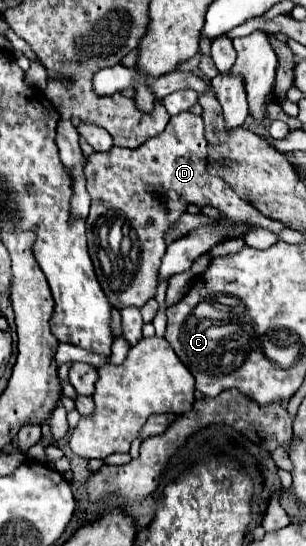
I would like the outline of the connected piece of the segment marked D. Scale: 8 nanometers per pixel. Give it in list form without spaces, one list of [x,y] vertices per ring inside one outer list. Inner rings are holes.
[[[190,112],[172,116],[166,130],[150,140],[146,140],[140,148],[118,148],[112,146],[108,152],[96,152],[88,158],[88,164],[84,168],[86,174],[86,190],[90,194],[90,214],[86,218],[88,228],[88,252],[94,264],[94,272],[98,276],[98,282],[108,296],[108,302],[122,310],[128,306],[142,308],[150,298],[156,294],[158,284],[158,270],[160,260],[166,252],[164,232],[166,228],[180,218],[180,214],[186,212],[188,204],[196,206],[212,206],[220,210],[222,216],[236,220],[236,222],[248,222],[255,227],[266,228],[276,234],[288,228],[286,224],[266,218],[260,212],[256,212],[251,204],[238,198],[238,194],[218,176],[208,174],[206,170],[206,138],[204,138],[204,122],[202,116],[194,116]]]

